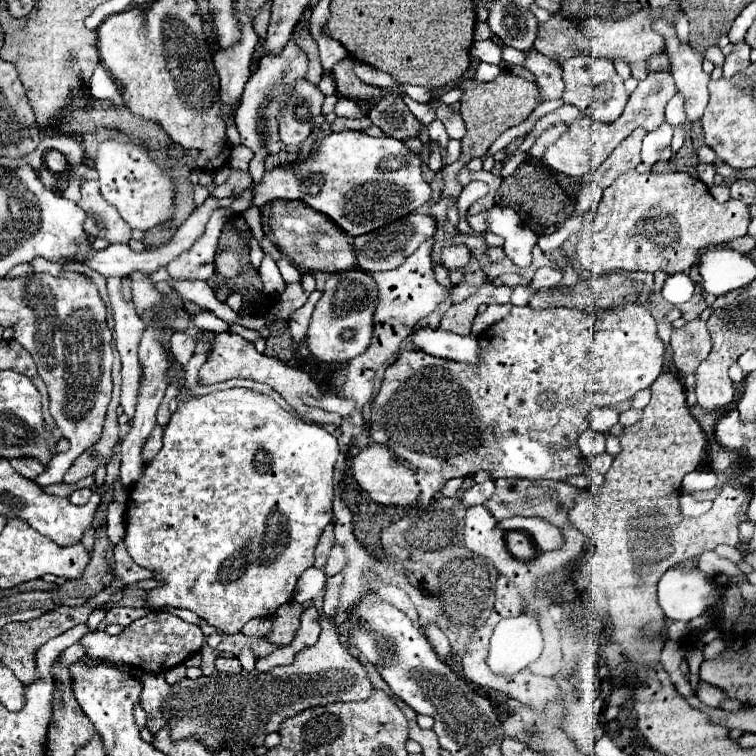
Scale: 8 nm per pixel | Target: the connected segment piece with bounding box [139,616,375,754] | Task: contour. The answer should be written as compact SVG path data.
M320 616L321 636L313 648L305 648L297 654L289 666L279 666L271 672L241 672L241 674L217 674L201 676L197 680L185 678L183 682L169 686L161 674L141 674L143 692L141 708L149 714L149 730L155 734L163 722L171 722L175 738L187 738L187 734L203 734L211 748L227 746L233 754L241 754L247 748L261 746L269 732L277 732L279 724L297 710L311 706L323 706L329 702L359 702L371 698L375 692L363 664L341 644L341 632L335 622Z

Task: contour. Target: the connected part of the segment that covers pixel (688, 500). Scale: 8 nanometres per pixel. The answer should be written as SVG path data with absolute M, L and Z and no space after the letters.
M681 492L681 496L679 496L679 506L681 506L681 512L683 512L685 516L699 516L699 514L703 514L703 512L707 510L705 504L697 502L697 500L695 500L691 494L687 494L687 492Z

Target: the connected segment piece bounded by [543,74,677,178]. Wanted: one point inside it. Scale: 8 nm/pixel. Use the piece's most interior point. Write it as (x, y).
(587, 144)

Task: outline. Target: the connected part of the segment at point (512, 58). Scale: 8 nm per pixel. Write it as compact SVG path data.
M503 46L503 60L507 62L507 64L511 64L511 66L523 66L523 54L521 52L517 52L517 50L513 50L513 48L507 48L507 46Z

